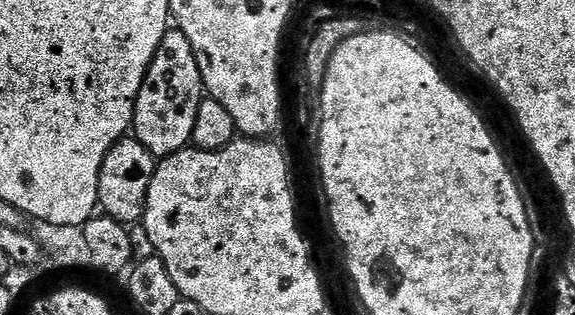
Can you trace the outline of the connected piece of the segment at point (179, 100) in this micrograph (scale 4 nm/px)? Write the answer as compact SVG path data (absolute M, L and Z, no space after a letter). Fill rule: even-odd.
M175 26L170 27L163 42L159 42L159 50L155 50L155 58L139 90L133 111L132 135L158 158L190 147L195 118L199 115L199 106L206 96L205 83L199 74L199 62L195 58L195 50L191 50L187 34Z

